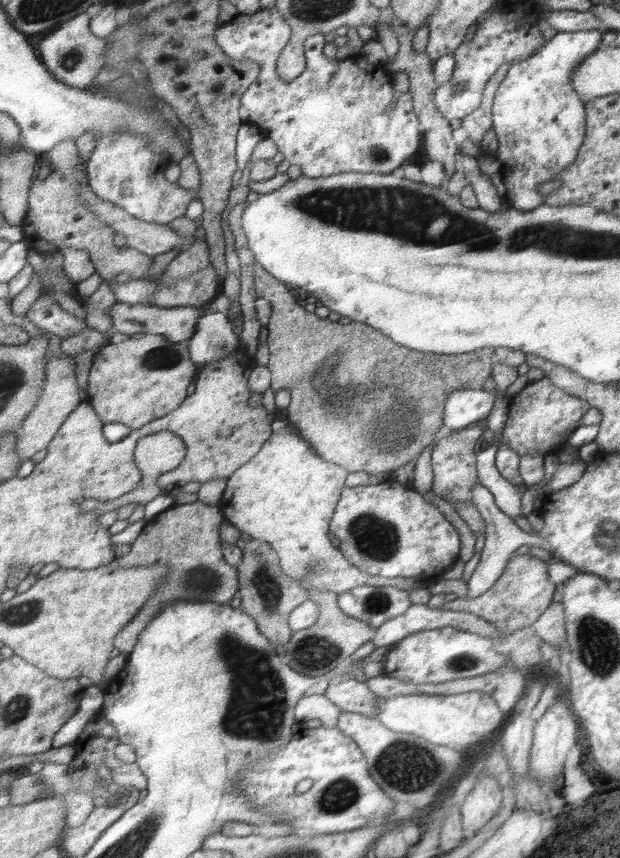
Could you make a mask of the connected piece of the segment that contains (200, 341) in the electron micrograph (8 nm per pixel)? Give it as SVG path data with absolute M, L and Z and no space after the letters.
M207 312L201 322L199 330L191 340L191 356L193 362L199 366L207 364L221 364L229 362L237 350L241 350L243 340L235 334L235 326L221 312Z

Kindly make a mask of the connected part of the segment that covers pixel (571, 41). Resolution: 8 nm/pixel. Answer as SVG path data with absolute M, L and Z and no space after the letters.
M581 30L581 32L569 32L569 34L557 34L553 40L549 40L539 54L531 56L529 60L523 60L515 64L509 70L509 76L499 86L497 98L495 98L495 132L499 136L499 150L493 158L487 158L479 164L479 168L485 170L493 178L493 184L501 190L501 198L505 198L513 208L519 208L523 212L537 210L547 202L547 198L541 194L539 186L543 182L551 182L555 174L561 174L565 168L569 168L573 162L577 162L581 148L585 144L587 136L587 102L573 86L573 74L585 62L595 50L601 48L603 30Z

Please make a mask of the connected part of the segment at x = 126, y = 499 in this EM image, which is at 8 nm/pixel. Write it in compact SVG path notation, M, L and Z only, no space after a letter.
M163 430L163 432L157 432L157 434L151 434L151 436L141 438L139 444L137 444L135 462L137 462L139 470L141 470L143 476L145 476L145 478L143 478L143 484L141 484L135 492L129 492L129 494L121 496L119 500L109 500L109 502L101 502L101 500L95 500L95 498L85 500L85 502L81 504L83 514L97 514L97 516L101 516L101 514L105 514L105 512L115 512L115 510L119 510L121 506L131 504L131 502L135 502L135 504L149 504L153 498L157 498L157 496L163 494L163 490L161 490L161 486L159 486L159 478L161 478L163 474L169 474L169 472L177 470L177 468L185 462L187 454L189 454L187 444L183 442L181 436L173 434L171 430Z

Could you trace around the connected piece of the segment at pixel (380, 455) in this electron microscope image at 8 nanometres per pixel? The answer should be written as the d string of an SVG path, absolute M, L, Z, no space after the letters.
M253 262L253 274L259 298L267 300L271 306L271 316L265 326L269 346L267 366L273 374L271 390L275 394L281 390L291 392L291 404L285 408L289 420L327 462L339 464L351 472L369 472L371 476L395 472L409 462L415 462L419 454L433 442L441 424L445 424L445 406L449 396L455 390L483 390L485 382L493 376L493 356L497 354L497 348L493 346L475 350L471 354L417 352L395 344L389 336L371 328L369 324L331 322L327 318L319 318L315 312L307 312L305 306L297 302L299 296L295 298L291 288L275 278L261 262Z

